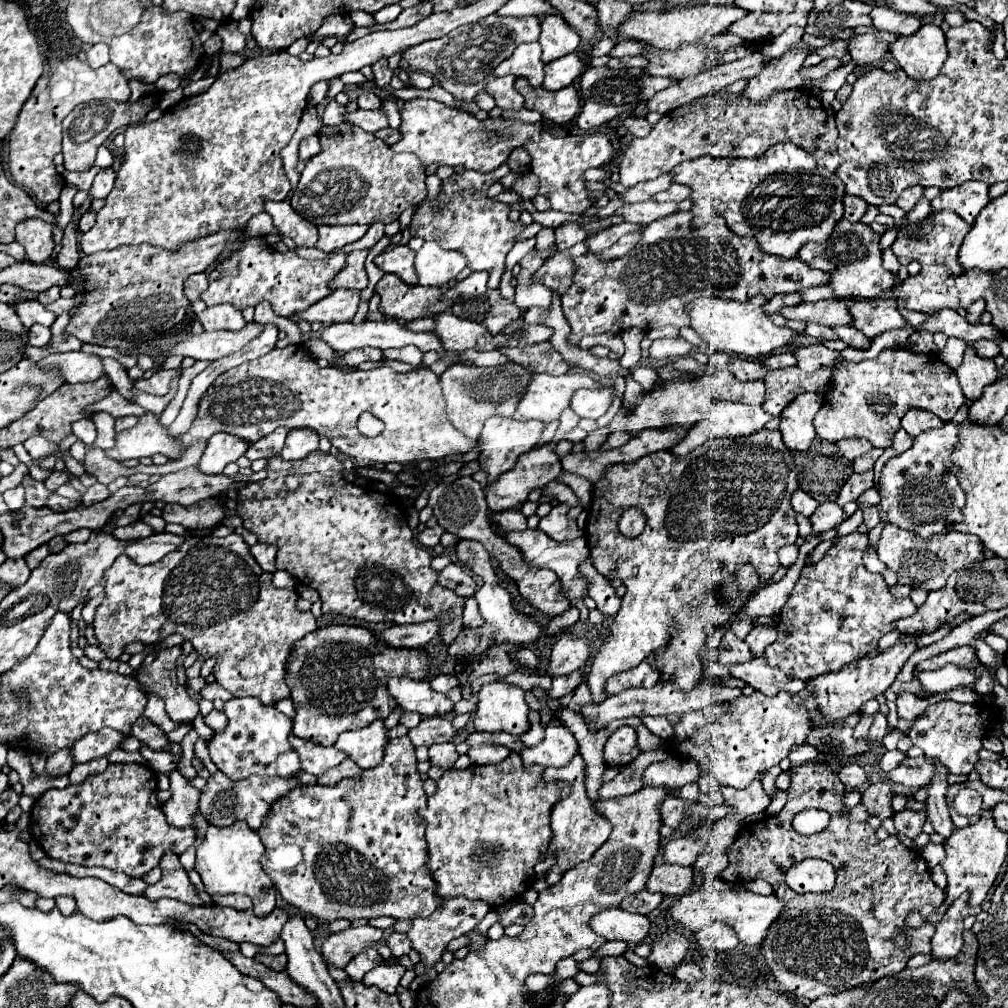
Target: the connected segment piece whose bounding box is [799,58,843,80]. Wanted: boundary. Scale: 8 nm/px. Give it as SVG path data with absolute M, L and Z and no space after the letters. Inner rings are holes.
M827 58L827 60L821 60L817 66L811 67L802 67L799 71L801 77L803 78L823 78L831 72L831 70L835 70L835 68L839 68L843 62L839 60L839 58Z

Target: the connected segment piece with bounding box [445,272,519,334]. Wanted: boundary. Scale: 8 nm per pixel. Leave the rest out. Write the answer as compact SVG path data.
M473 272L463 282L447 288L445 296L455 300L451 306L455 316L481 322L491 334L499 334L509 322L519 318L515 304L509 304L499 290L487 288L487 272Z

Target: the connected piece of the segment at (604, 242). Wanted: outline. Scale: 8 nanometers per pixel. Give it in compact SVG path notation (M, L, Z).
M623 222L623 224L617 224L617 226L611 226L603 232L597 232L593 236L589 236L585 240L587 244L587 250L597 254L605 248L611 248L615 244L615 240L619 240L623 234L629 234L629 232L635 232L635 230L643 230L643 226L635 226L635 224L629 224L629 222Z

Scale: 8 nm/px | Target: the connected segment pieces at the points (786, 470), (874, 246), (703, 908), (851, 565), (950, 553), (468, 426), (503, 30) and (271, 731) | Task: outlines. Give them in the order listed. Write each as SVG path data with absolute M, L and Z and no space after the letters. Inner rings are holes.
M759 430L739 438L711 438L707 444L681 458L659 452L653 458L645 456L631 464L611 464L605 468L605 474L593 484L593 502L589 506L585 536L595 568L607 580L619 578L627 586L627 594L621 600L611 632L587 674L593 702L605 700L605 682L609 676L633 668L639 660L645 660L657 648L663 648L669 640L669 628L675 622L677 612L683 606L701 600L711 588L723 584L735 568L751 564L763 572L763 586L773 582L771 578L779 568L777 550L785 544L793 544L799 536L795 512L789 504L797 486L793 454L783 444L781 434L771 430ZM631 506L645 510L647 514L643 536L633 540L621 536L617 528L623 510Z
M839 220L835 224L833 234L829 240L823 244L819 242L809 242L803 244L801 250L797 252L797 258L801 258L809 268L817 268L823 272L831 274L829 288L837 298L879 298L881 292L891 290L895 276L883 268L881 260L881 250L879 250L879 234L871 230L871 226L863 222L849 222L849 220Z
M709 886L709 888L695 890L695 892L689 892L689 894L683 894L681 898L677 898L677 902L671 908L671 916L681 928L685 928L689 932L699 932L703 926L707 926L715 920L725 922L735 930L735 934L741 942L759 946L763 942L763 938L767 936L767 928L773 924L773 920L779 916L781 910L783 910L783 902L779 898L775 898L775 894L759 896L749 890L737 892L737 890L717 890L717 888Z
M851 532L837 538L821 562L801 570L801 576L777 618L777 640L765 650L769 666L777 666L787 674L787 678L799 680L811 680L827 672L839 672L845 664L875 650L879 638L895 628L895 620L913 616L917 612L917 606L911 602L911 598L895 598L879 574L867 572L861 562L867 544L869 542L865 534Z
M885 524L879 542L877 542L877 554L881 562L885 562L891 570L897 572L899 584L907 584L913 588L923 588L927 592L943 588L947 578L965 566L971 566L973 562L983 560L983 544L979 542L977 536L961 534L957 530L951 530L949 534L943 536L933 536L933 538L919 538L911 536L911 532L895 528L893 524Z
M515 362L497 368L479 368L479 366L465 366L465 364L449 366L439 378L447 402L447 418L459 432L477 440L483 430L483 422L487 418L513 416L515 404L519 404L519 396L523 396L531 376L533 374L527 368Z
M491 14L475 24L459 26L455 32L429 40L423 44L417 44L415 48L407 48L403 52L403 58L409 66L413 66L417 72L431 74L435 82L453 94L457 108L461 108L461 102L473 102L473 98L485 90L485 86L495 80L491 72L497 64L501 64L505 58L513 54L517 44L523 42L535 42L539 38L539 18L537 16L525 16L525 18L509 18Z
M253 696L233 698L225 702L225 716L229 718L229 726L225 732L213 736L209 754L217 768L231 780L241 780L251 774L291 778L299 770L299 756L287 742L293 720L281 714L275 706L265 706L259 698Z

